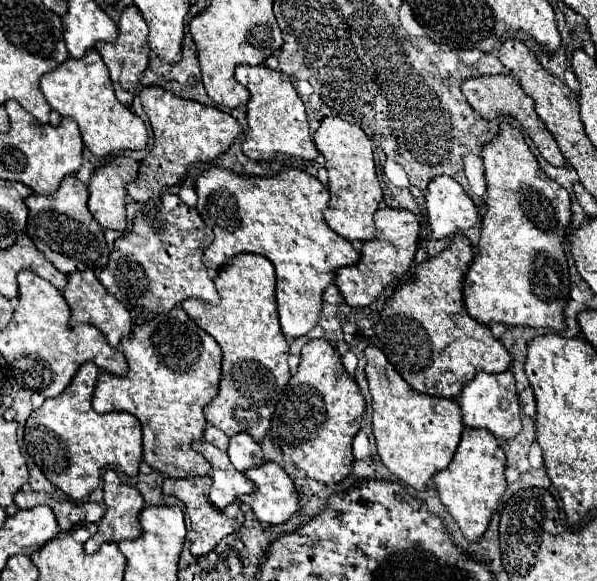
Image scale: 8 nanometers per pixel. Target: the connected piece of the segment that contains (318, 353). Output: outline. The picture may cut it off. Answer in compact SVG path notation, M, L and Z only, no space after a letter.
M315 339L301 349L297 373L287 383L277 403L271 433L281 451L305 471L307 477L331 485L343 481L353 469L353 437L361 429L365 399L359 385L341 365L341 355L327 339Z

